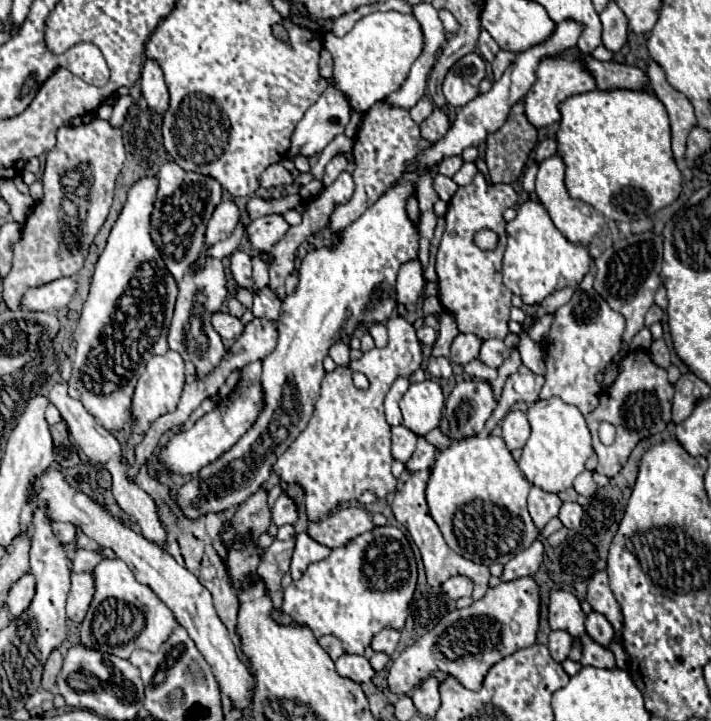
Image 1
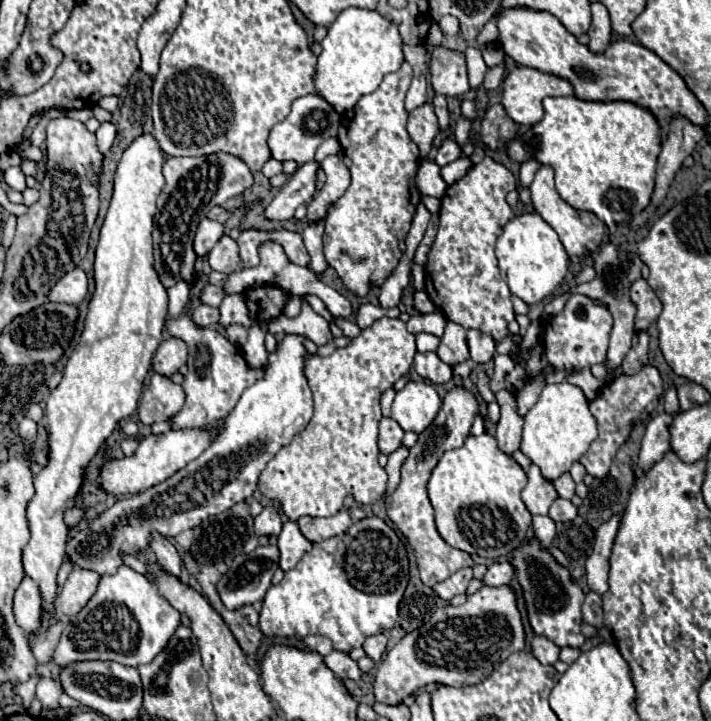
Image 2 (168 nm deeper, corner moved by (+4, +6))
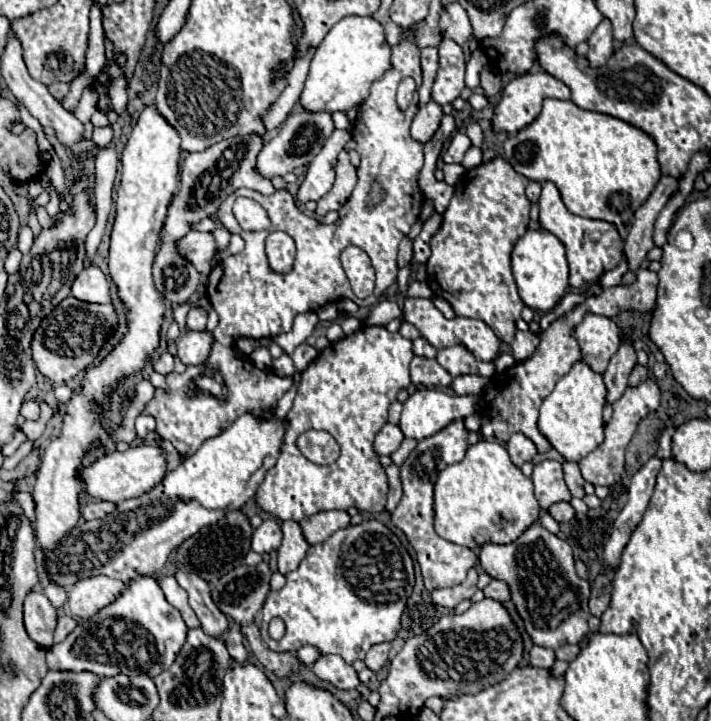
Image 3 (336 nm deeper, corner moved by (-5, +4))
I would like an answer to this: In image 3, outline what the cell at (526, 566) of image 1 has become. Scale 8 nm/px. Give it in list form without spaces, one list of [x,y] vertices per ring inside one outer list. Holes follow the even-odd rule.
[[[492,579],[492,581],[486,585],[484,595],[506,603],[506,601],[510,599],[510,587],[508,587],[508,583],[502,583],[502,579]]]

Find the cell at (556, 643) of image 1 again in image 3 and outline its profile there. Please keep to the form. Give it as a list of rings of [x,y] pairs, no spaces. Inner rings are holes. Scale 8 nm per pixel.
[[[534,645],[534,647],[530,649],[530,665],[550,669],[554,663],[556,663],[556,655],[554,655],[552,649],[548,649],[548,647],[538,647],[538,645]]]

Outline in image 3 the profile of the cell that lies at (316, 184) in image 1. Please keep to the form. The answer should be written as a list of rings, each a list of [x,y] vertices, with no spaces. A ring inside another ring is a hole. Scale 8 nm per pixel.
[[[334,131],[330,139],[324,143],[322,151],[314,157],[314,161],[308,167],[306,179],[298,189],[296,199],[300,203],[308,203],[310,199],[318,201],[324,197],[332,185],[334,185],[334,167],[336,167],[336,157],[344,149],[344,145],[350,141],[348,131]]]

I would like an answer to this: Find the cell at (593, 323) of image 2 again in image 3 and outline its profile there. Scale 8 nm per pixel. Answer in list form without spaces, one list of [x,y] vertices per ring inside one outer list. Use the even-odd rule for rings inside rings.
[[[584,315],[582,323],[574,329],[574,337],[582,351],[582,361],[596,373],[604,373],[612,355],[620,345],[618,325],[602,315]]]

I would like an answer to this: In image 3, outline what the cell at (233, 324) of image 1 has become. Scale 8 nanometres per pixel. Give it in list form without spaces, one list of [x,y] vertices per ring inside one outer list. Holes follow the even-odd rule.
[[[192,309],[188,313],[188,329],[204,331],[206,329],[206,321],[208,321],[208,315],[206,315],[204,309]]]

